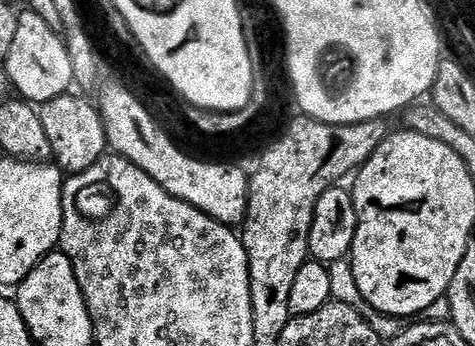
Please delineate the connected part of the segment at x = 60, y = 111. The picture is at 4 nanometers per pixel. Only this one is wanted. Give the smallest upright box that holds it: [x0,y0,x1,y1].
[38,92,108,175]

